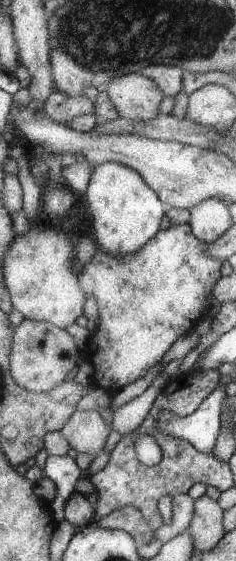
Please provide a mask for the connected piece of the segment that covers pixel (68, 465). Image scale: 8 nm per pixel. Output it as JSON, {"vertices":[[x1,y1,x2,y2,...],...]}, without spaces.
{"vertices":[[48,455,42,466,44,475,56,485,54,500,50,502,58,513,57,521,63,520,63,506,74,491,75,482,83,472,76,461,68,455]]}

